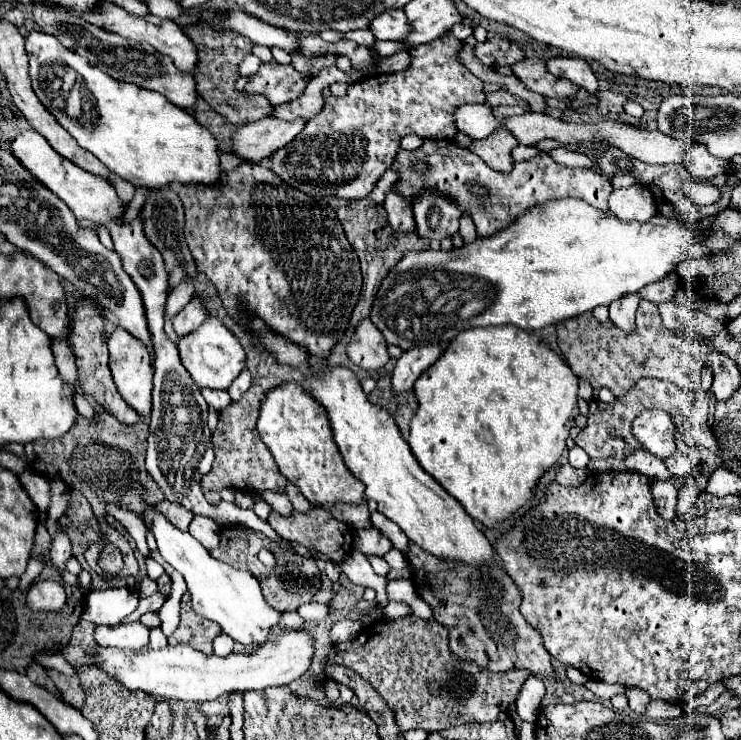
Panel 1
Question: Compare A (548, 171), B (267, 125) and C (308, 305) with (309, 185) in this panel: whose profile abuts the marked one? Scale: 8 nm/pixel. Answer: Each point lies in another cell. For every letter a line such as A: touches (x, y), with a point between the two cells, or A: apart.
A: touches (438, 138)
B: touches (289, 142)
C: touches (290, 185)

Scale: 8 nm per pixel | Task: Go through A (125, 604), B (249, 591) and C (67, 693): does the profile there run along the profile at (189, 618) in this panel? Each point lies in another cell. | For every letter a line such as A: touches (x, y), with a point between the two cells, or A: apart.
A: apart
B: touches (202, 616)
C: apart

